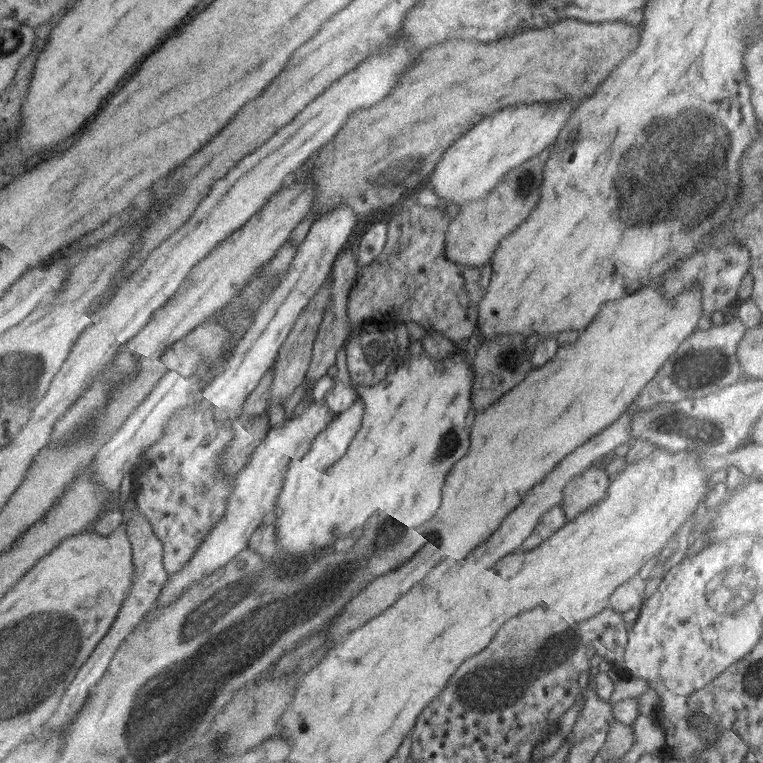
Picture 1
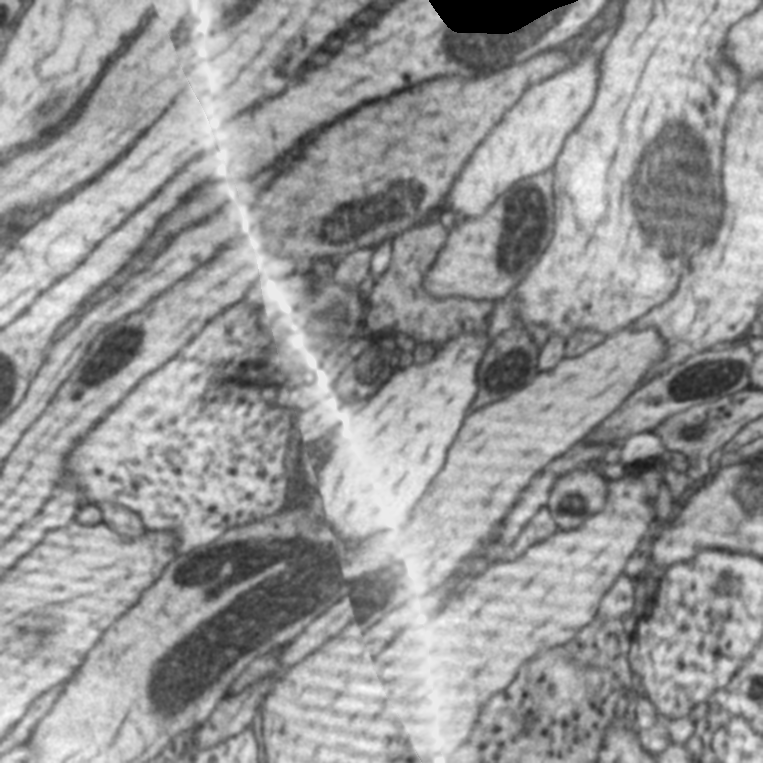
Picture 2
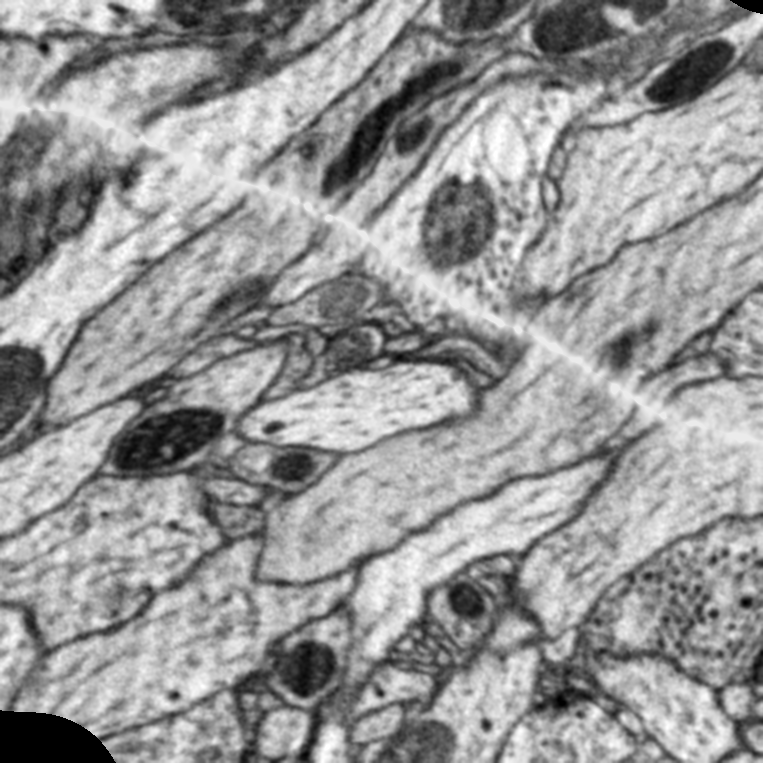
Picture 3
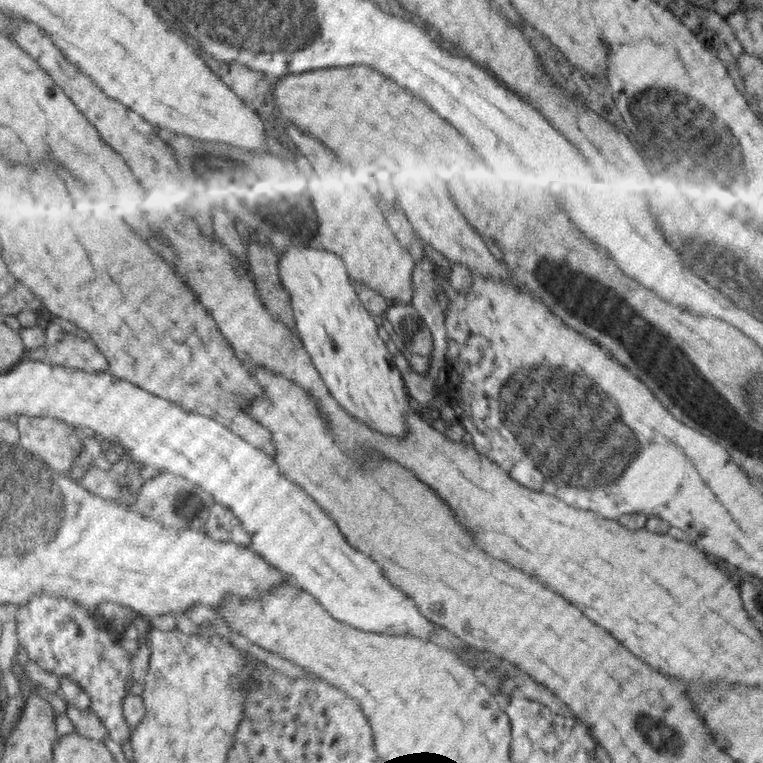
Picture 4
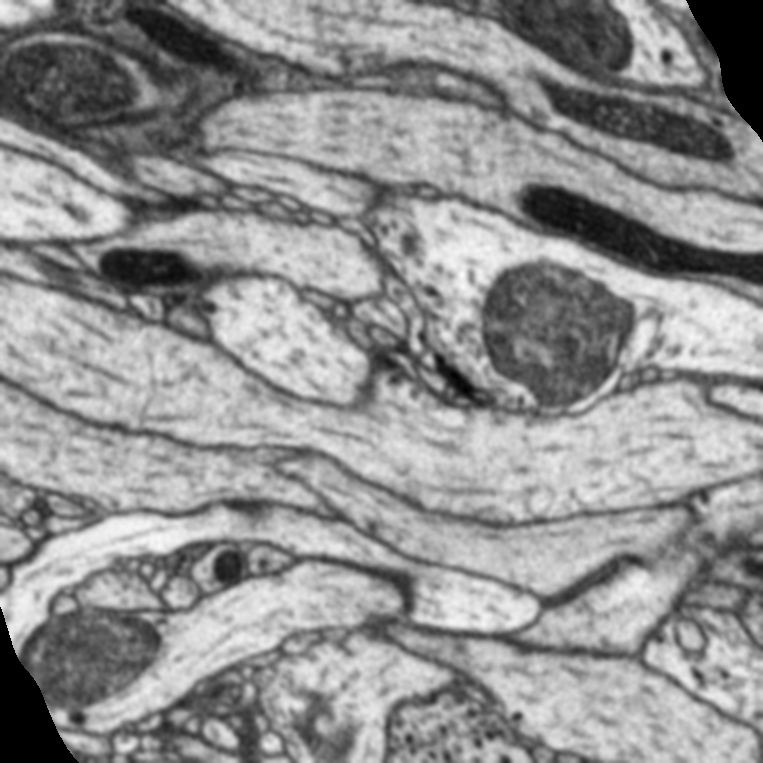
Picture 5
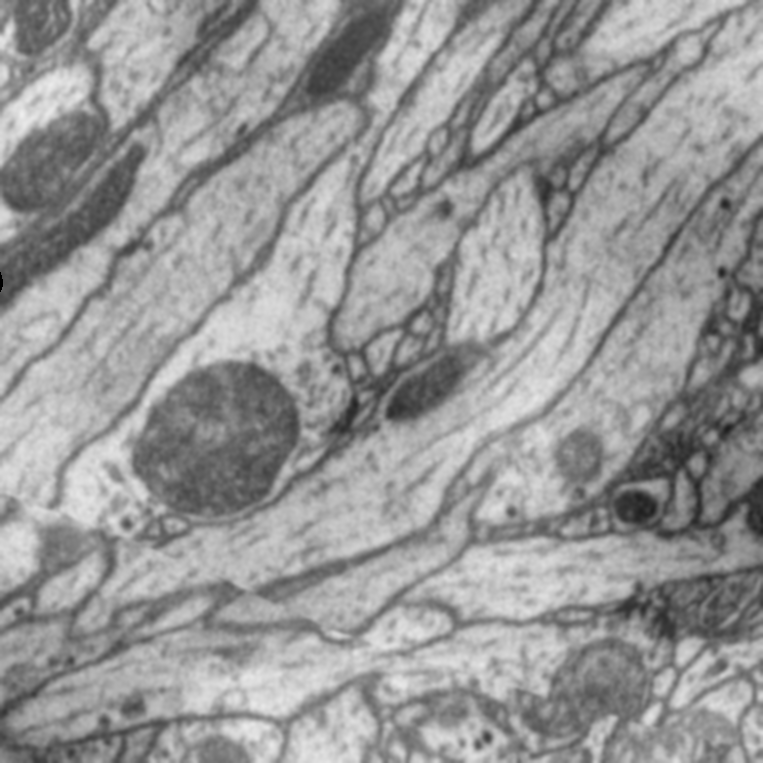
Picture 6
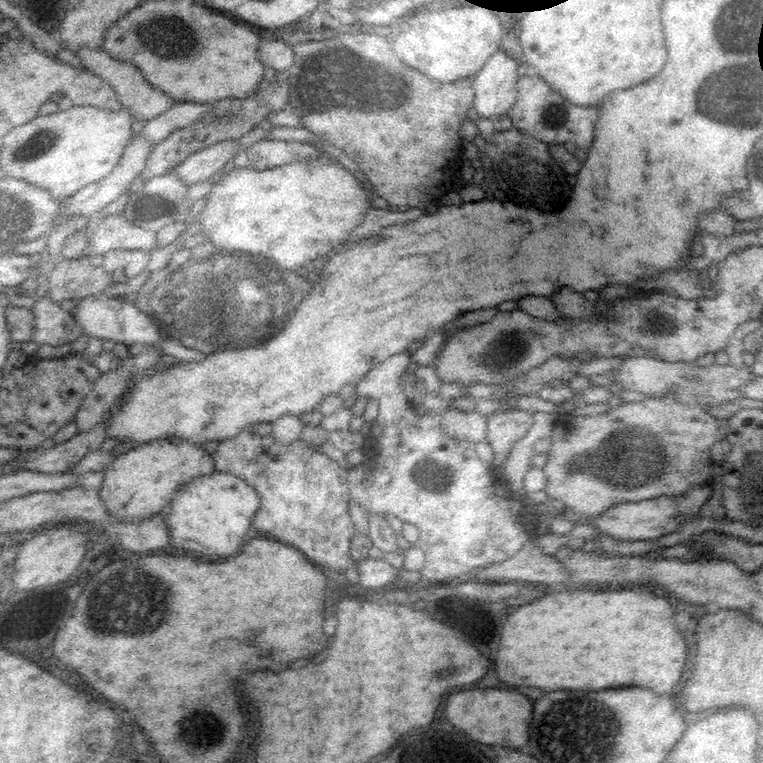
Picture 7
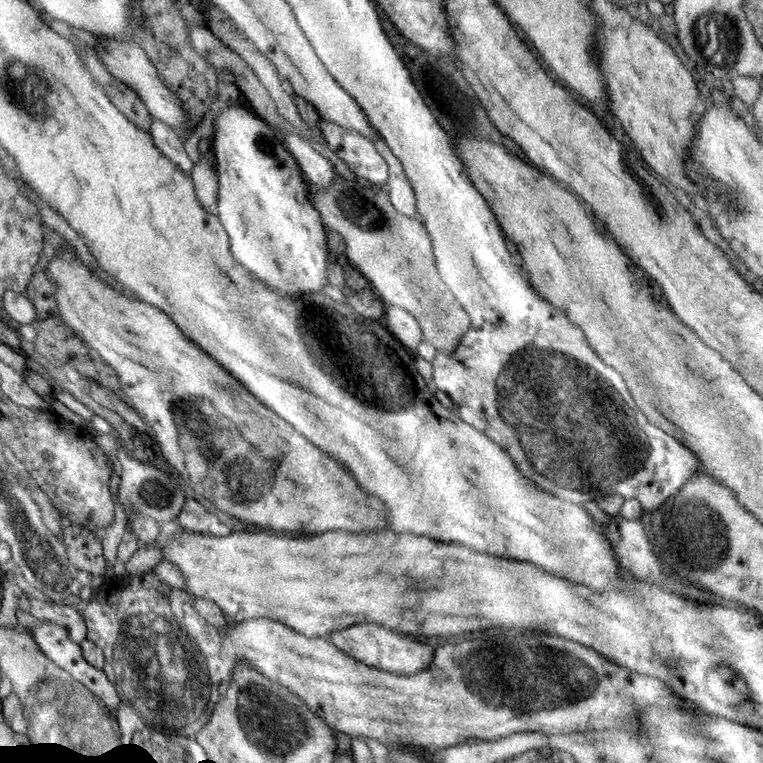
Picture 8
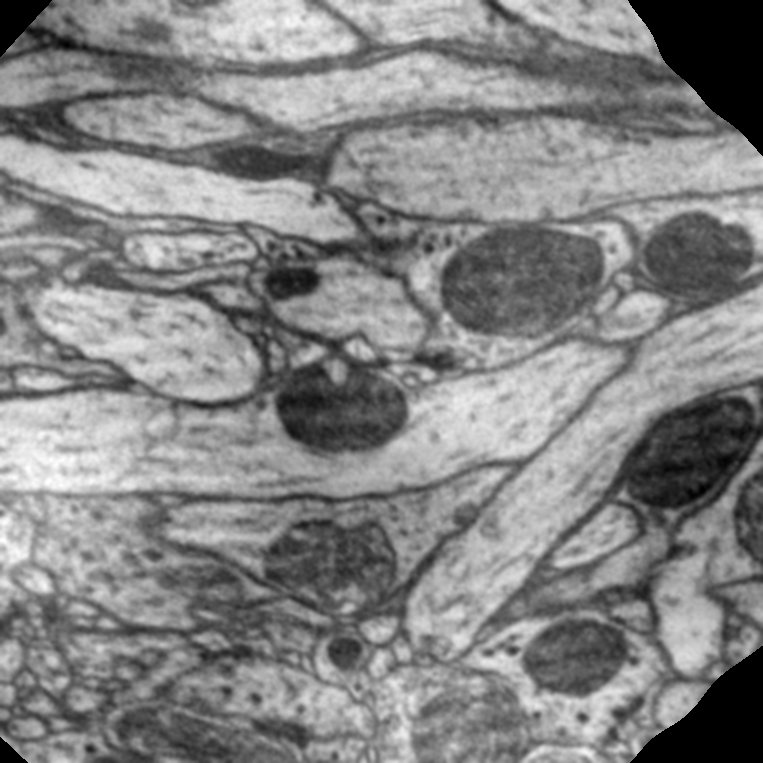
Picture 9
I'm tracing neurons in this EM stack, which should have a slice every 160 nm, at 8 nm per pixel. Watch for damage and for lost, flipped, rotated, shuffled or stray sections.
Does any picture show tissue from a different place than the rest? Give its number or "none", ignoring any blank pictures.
7

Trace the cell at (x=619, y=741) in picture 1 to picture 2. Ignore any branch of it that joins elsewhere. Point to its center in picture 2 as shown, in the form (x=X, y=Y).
(x=675, y=762)

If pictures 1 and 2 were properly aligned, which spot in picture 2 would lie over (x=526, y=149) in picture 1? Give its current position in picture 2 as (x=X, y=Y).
(x=520, y=174)

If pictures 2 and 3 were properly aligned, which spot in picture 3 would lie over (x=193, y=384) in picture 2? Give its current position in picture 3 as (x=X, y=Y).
(x=434, y=226)

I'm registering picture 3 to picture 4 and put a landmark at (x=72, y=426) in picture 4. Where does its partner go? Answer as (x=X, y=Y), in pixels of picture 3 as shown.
(x=379, y=687)

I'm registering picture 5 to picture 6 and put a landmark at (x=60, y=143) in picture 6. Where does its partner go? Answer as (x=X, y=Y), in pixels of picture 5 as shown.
(x=555, y=11)

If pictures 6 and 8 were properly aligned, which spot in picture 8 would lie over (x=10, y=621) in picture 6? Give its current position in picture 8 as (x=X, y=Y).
(x=742, y=626)

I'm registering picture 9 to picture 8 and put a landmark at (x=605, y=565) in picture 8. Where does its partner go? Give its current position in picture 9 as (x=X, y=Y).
(x=664, y=332)

